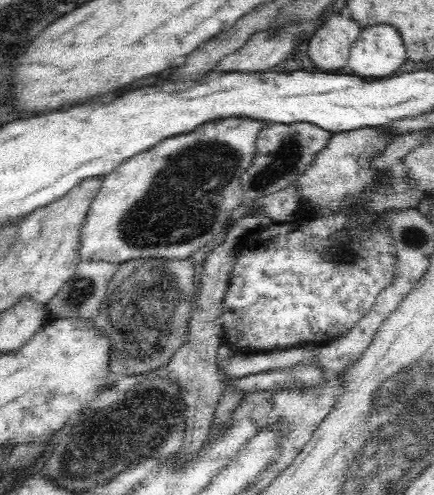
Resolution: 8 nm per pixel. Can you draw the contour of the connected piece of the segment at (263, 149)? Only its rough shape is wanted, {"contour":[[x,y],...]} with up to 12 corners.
{"contour":[[268,122],[240,176],[244,201],[229,226],[268,215],[294,220],[295,182],[332,133]]}

